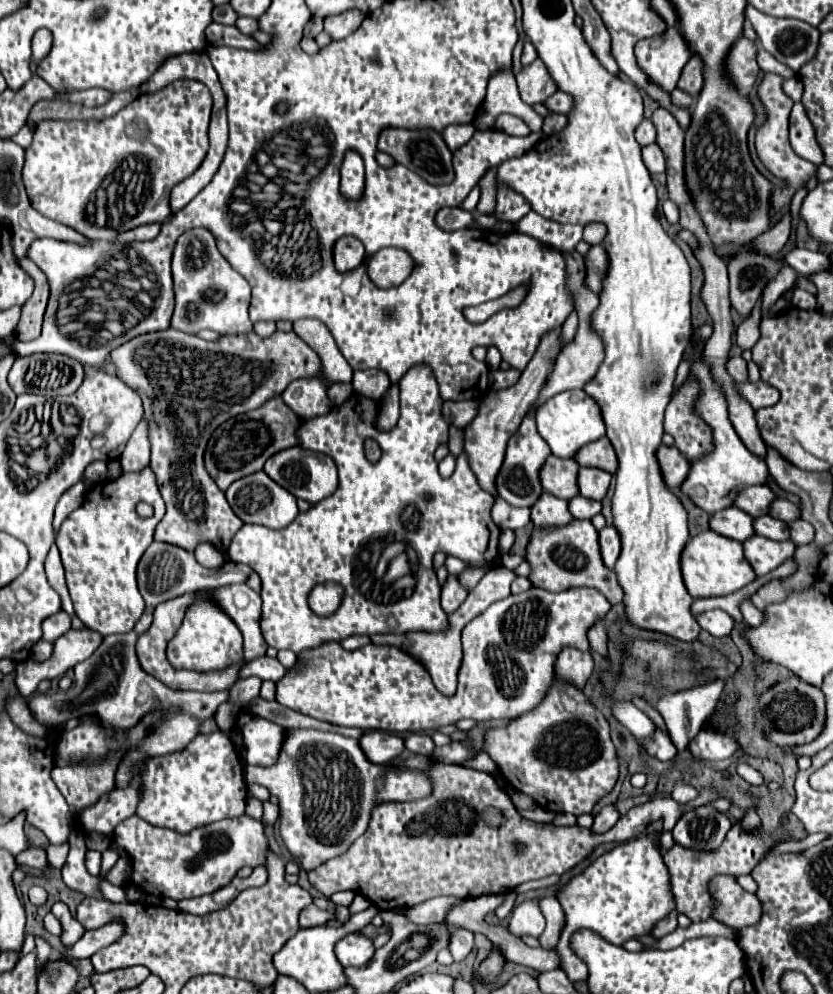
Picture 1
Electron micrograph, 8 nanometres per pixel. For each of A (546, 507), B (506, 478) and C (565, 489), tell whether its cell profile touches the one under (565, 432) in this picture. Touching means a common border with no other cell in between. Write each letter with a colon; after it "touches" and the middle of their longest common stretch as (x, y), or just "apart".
A: apart
B: touches (541, 435)
C: touches (561, 457)

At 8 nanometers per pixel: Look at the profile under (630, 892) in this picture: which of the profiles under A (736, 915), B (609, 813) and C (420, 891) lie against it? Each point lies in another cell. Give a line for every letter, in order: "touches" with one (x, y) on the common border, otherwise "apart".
A: apart
B: apart
C: touches (633, 838)

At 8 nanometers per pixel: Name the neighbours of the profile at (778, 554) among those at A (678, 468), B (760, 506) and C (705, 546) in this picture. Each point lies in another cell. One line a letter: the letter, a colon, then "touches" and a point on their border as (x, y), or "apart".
A: apart
B: apart
C: touches (748, 560)

